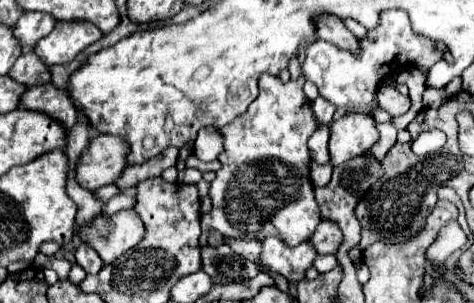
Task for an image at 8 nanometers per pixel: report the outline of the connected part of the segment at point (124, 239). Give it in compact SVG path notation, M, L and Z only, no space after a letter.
M120 210L112 218L96 216L92 224L80 228L80 238L94 246L104 264L112 264L120 254L134 248L144 236L144 226L134 210Z

